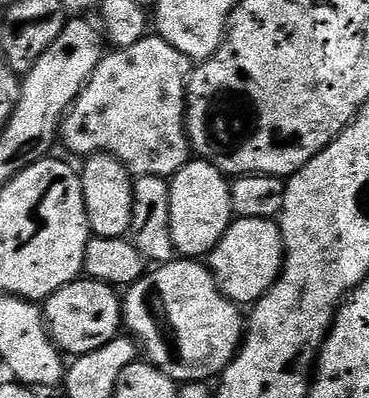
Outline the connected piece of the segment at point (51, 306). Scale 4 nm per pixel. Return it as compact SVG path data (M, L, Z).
M87 277L76 279L43 300L42 310L44 321L48 324L48 334L59 351L68 357L103 351L108 343L115 344L116 334L122 331L124 322L121 292L111 283L100 283Z

